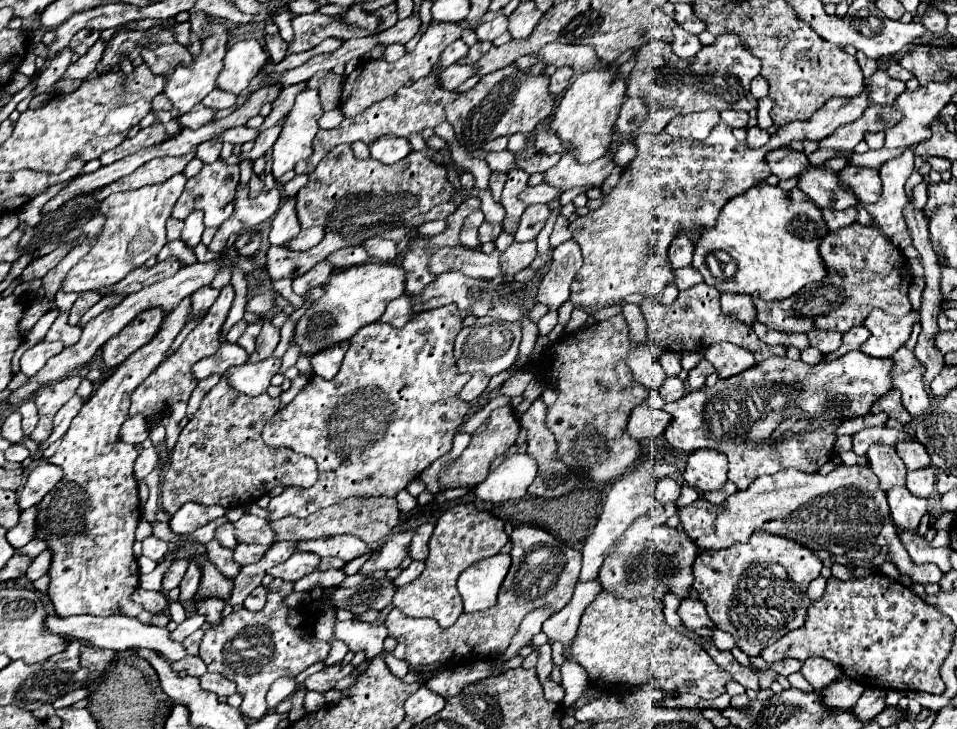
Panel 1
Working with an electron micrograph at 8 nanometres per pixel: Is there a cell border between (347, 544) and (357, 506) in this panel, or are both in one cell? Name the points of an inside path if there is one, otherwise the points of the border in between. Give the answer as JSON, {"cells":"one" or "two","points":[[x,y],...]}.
{"cells":"two","points":[[297,542],[321,539],[322,537],[332,535],[358,535],[367,545],[374,546]]}

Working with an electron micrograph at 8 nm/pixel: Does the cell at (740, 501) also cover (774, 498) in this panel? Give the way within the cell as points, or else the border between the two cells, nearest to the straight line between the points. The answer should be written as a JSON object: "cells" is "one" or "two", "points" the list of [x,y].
{"cells":"one","points":[[755,504]]}

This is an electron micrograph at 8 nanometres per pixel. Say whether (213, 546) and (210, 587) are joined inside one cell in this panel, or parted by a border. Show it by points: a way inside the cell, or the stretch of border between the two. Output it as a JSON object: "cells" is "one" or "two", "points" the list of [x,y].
{"cells":"two","points":[[205,555],[208,558],[208,561],[210,561],[210,563],[213,563],[216,566],[216,569],[218,569],[218,571],[224,577],[233,580]]}

